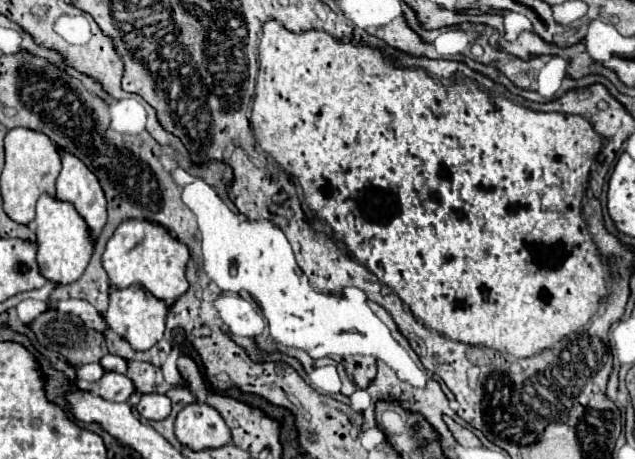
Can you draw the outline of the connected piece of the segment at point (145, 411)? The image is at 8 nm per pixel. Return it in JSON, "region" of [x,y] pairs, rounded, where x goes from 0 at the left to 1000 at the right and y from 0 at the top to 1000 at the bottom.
{"region":[[[228,856],[228,865],[219,865],[216,895],[228,913],[260,913],[269,900],[269,874],[263,861],[250,856]]]}

